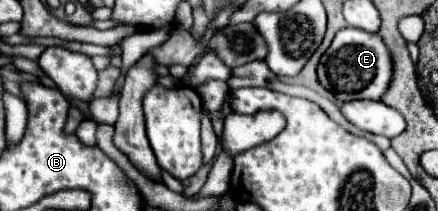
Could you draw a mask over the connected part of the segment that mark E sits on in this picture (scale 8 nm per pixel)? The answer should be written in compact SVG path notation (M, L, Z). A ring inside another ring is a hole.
M345 27L335 37L329 49L323 53L317 65L319 83L331 91L339 101L353 99L381 99L391 81L391 57L377 33Z

